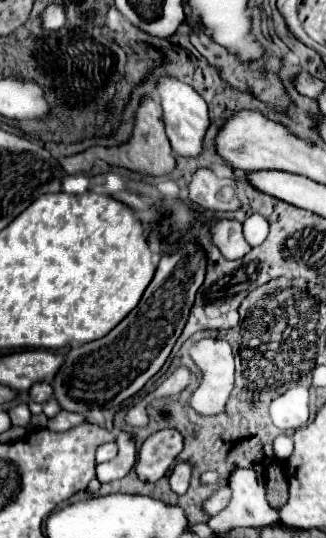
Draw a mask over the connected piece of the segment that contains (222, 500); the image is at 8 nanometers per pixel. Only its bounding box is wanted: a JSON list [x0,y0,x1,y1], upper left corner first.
[204,488,230,516]

